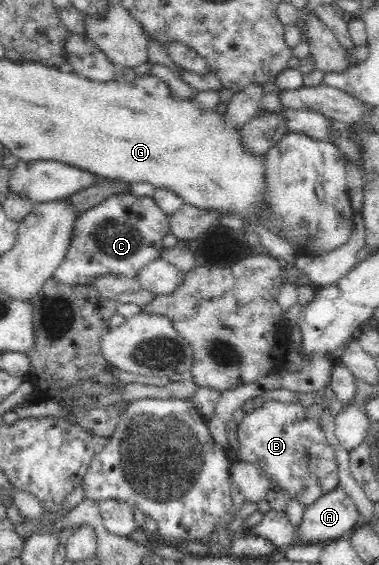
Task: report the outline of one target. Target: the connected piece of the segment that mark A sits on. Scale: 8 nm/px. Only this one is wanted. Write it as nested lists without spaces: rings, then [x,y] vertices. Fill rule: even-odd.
[[[338,485],[304,508],[294,538],[297,543],[325,543],[350,534],[362,520],[348,493]]]

